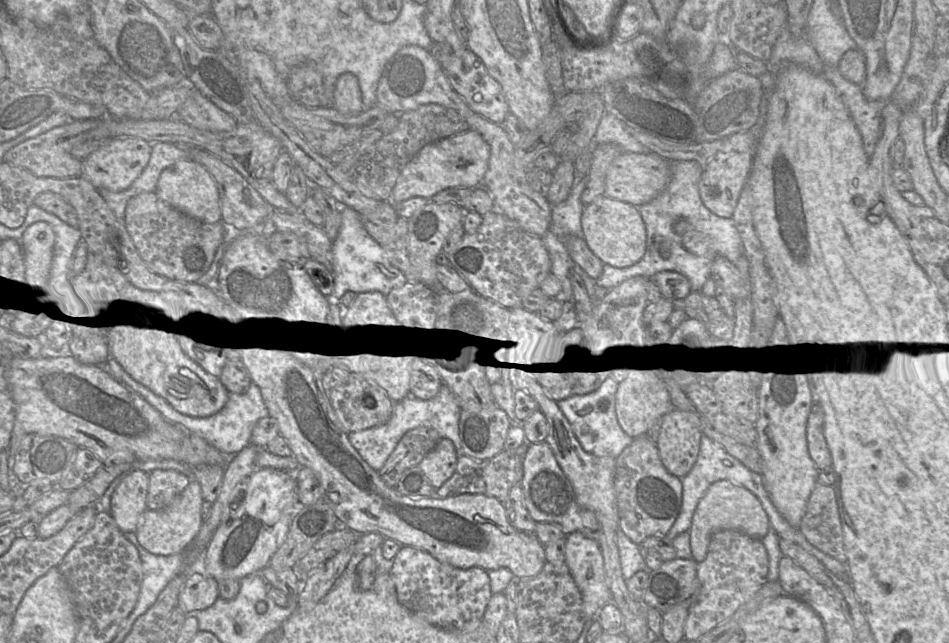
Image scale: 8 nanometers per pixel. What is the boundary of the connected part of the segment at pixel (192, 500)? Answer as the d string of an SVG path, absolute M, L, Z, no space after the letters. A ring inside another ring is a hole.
M191 480L187 487L164 508L146 509L140 517L135 534L140 545L155 555L173 555L183 552L198 534L203 523L201 508L204 502L201 486Z

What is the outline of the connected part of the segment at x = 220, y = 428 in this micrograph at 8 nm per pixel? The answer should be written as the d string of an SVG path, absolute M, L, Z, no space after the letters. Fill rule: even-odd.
M109 358L108 362L99 367L102 367L119 383L137 393L165 419L175 424L181 424L226 456L233 456L248 446L251 443L252 432L256 423L261 418L269 415L260 388L254 382L250 384L248 391L244 394L229 393L227 403L218 413L209 417L199 418L184 415L175 410L164 398L156 395L150 389L134 380L114 359Z

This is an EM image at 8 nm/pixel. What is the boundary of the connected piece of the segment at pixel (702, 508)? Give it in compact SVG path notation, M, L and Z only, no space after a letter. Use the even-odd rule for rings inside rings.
M728 480L714 482L699 501L689 529L692 559L702 562L707 555L711 536L720 530L736 530L751 537L763 539L771 526L767 513L759 499L742 486Z

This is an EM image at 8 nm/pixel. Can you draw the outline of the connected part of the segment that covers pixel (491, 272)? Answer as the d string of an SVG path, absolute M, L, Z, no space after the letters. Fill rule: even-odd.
M496 210L483 215L479 228L474 233L465 234L446 258L475 292L506 308L521 306L522 300L539 288L551 272L551 261L542 238L525 232L515 221Z

